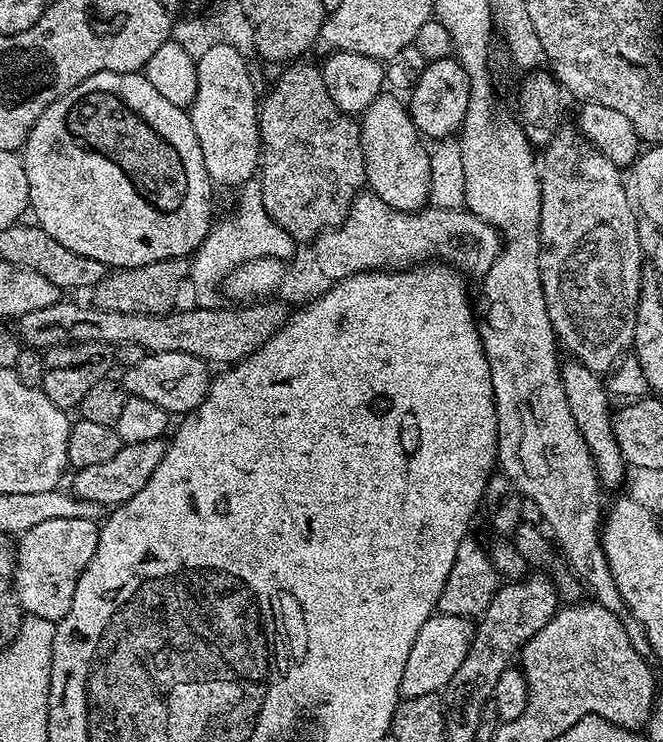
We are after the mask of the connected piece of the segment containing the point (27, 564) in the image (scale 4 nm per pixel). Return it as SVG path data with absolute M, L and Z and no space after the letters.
M53 518L51 522L42 522L34 526L34 530L26 530L19 537L16 549L16 597L20 600L21 609L29 616L37 616L59 622L66 618L70 610L70 604L74 602L75 587L82 578L82 572L86 566L90 566L90 560L94 558L94 552L98 550L98 534L100 524L86 518Z

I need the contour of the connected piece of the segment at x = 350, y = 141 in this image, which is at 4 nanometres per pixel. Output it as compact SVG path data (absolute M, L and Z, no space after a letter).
M292 62L279 70L280 77L268 93L263 93L260 110L260 166L258 183L262 204L270 218L286 230L295 242L315 241L324 232L338 228L367 181L359 123L349 113L338 110L326 90L324 73L319 67Z

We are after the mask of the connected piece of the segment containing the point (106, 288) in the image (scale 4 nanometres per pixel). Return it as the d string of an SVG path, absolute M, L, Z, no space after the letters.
M170 258L162 262L150 262L137 268L122 268L104 276L98 286L91 289L91 303L102 310L118 310L118 314L150 314L167 316L177 307L180 287L189 279L189 261Z

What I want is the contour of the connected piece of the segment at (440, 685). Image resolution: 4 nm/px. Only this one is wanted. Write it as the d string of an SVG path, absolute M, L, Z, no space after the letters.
M445 612L434 614L422 625L422 630L418 630L418 638L414 638L414 646L410 646L410 658L406 658L406 670L402 670L401 697L443 693L450 678L454 678L454 670L462 666L462 658L466 658L470 650L473 635L474 624L469 617Z

